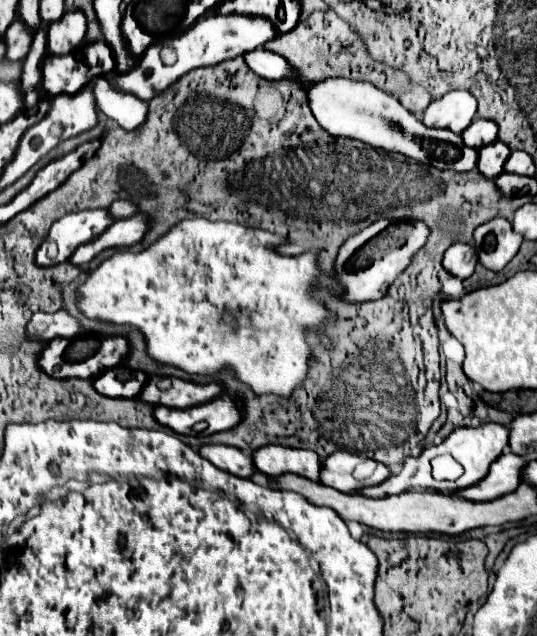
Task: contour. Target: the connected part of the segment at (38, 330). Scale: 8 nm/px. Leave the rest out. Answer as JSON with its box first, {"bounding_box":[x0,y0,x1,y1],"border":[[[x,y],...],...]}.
{"bounding_box":[27,310,81,342],"border":[[[59,310],[55,314],[37,312],[33,314],[27,326],[29,338],[37,338],[45,342],[53,338],[75,338],[79,332],[81,332],[81,322],[73,318],[67,310]]]}

